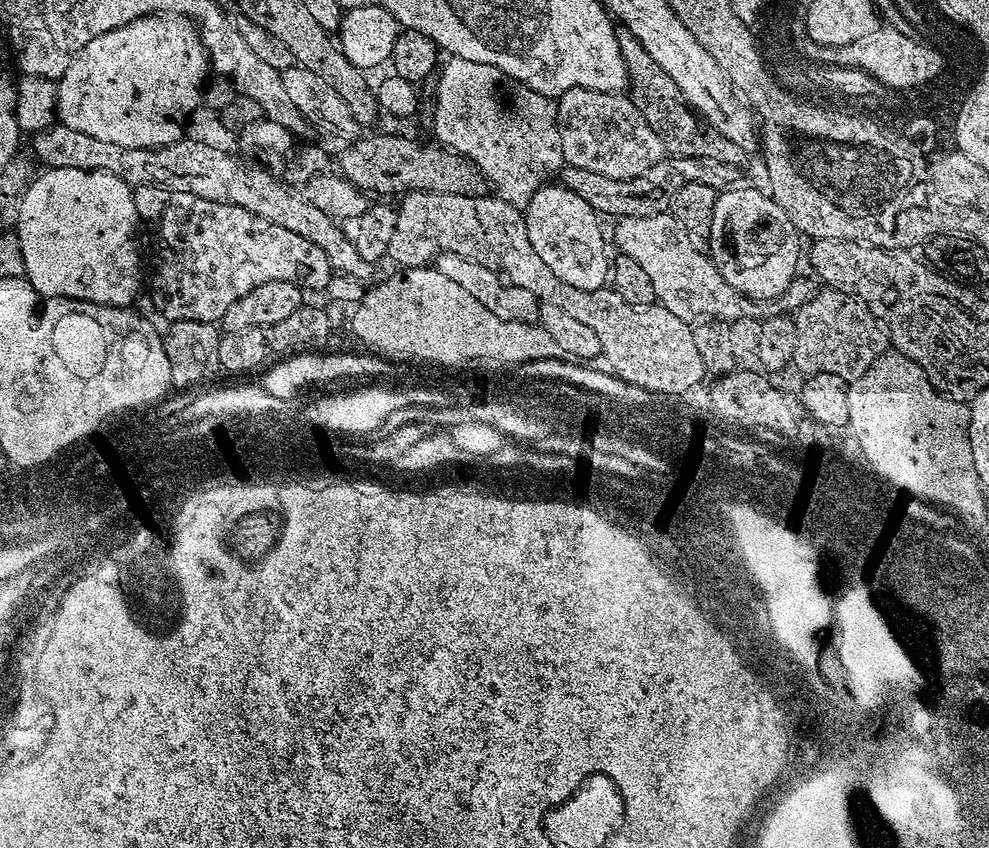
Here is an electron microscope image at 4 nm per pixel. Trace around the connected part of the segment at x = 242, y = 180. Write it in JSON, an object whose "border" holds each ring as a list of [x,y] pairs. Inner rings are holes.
{"border":[[[53,122],[49,128],[35,133],[31,137],[32,152],[44,163],[45,169],[65,168],[66,170],[90,170],[114,174],[122,178],[133,189],[138,186],[158,186],[175,192],[189,192],[198,198],[206,198],[223,204],[242,206],[274,226],[282,226],[293,234],[300,234],[318,246],[332,263],[339,275],[353,276],[361,282],[368,282],[374,271],[374,265],[366,262],[358,254],[357,243],[351,235],[343,232],[341,225],[332,220],[318,206],[306,202],[299,192],[292,191],[283,179],[275,180],[264,168],[255,168],[252,164],[243,164],[235,160],[228,152],[215,148],[212,144],[203,144],[200,140],[175,140],[161,148],[135,148],[118,146],[115,142],[101,142],[90,134],[70,130],[70,126]]]}

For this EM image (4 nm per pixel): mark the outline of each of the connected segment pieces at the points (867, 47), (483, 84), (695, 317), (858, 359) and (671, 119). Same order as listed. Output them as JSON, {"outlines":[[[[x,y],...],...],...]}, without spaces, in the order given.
{"outlines":[[[[876,30],[876,34],[857,38],[854,42],[848,41],[846,50],[842,50],[839,46],[829,49],[828,41],[816,40],[816,37],[811,37],[807,33],[803,38],[796,38],[796,45],[802,52],[818,58],[824,65],[828,65],[831,60],[839,60],[843,67],[859,68],[873,77],[879,85],[884,82],[890,82],[896,86],[916,84],[926,78],[932,78],[940,68],[940,58],[932,50],[914,46],[914,42],[887,30]]],[[[457,56],[445,59],[436,84],[436,136],[443,147],[457,152],[480,169],[481,177],[493,184],[495,195],[509,204],[527,205],[536,191],[549,178],[565,167],[562,134],[558,134],[556,100],[530,90],[525,84],[510,79],[494,65],[463,60]]],[[[655,212],[646,218],[622,216],[615,221],[616,244],[619,255],[634,258],[642,266],[654,285],[659,306],[678,314],[678,318],[689,322],[700,322],[705,318],[713,321],[735,322],[743,316],[752,316],[758,308],[757,301],[741,296],[718,274],[711,255],[698,249],[682,230],[682,226],[668,212]]],[[[817,291],[794,313],[798,342],[794,346],[792,364],[804,372],[805,377],[836,374],[845,382],[862,378],[862,374],[866,374],[866,370],[885,355],[890,341],[860,301],[845,292],[823,291]]],[[[623,26],[617,27],[616,37],[628,71],[627,91],[642,118],[646,118],[650,130],[654,130],[654,134],[662,138],[665,153],[669,156],[743,165],[743,160],[746,160],[745,152],[734,146],[734,142],[730,142],[726,134],[718,134],[712,124],[702,122],[701,117],[685,102],[682,90],[674,86],[674,78],[670,78],[670,74],[666,74],[666,70],[662,70],[662,66],[658,66],[658,62],[654,62],[650,54],[646,54],[642,42],[638,42],[638,38],[634,38],[634,34],[630,34],[630,30]]]]}

